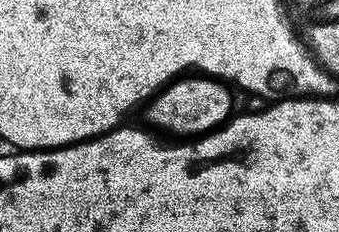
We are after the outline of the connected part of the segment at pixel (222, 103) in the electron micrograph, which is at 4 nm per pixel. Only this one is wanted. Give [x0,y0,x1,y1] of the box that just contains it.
[144,76,232,138]

